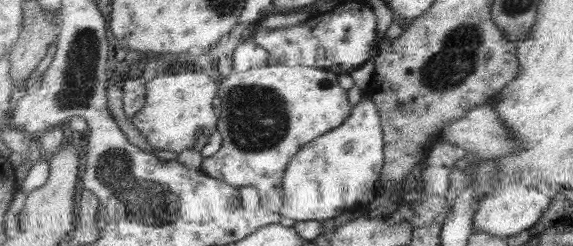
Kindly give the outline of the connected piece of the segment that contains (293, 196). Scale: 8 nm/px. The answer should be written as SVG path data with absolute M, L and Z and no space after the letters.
M362 98L354 106L351 116L339 128L315 139L301 149L286 170L284 186L284 205L279 213L283 217L298 220L344 220L363 213L380 196L380 180L385 168L384 131L378 106L369 98Z

